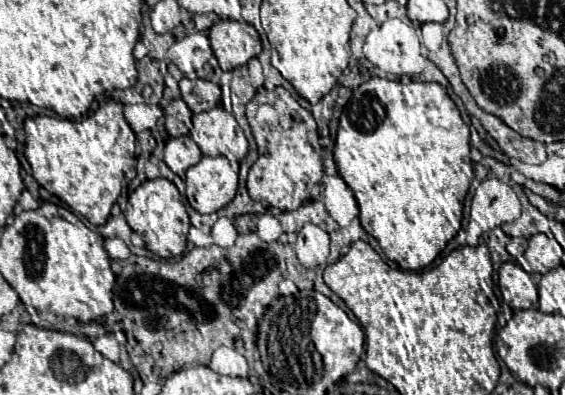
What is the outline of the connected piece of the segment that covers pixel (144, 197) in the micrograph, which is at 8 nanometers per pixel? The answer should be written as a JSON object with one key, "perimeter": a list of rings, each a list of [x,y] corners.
{"perimeter":[[[156,178],[156,180],[142,182],[128,198],[128,208],[124,214],[126,214],[126,222],[130,224],[130,228],[146,236],[146,246],[152,254],[170,258],[170,256],[180,256],[184,252],[186,240],[188,240],[190,218],[180,200],[178,188],[170,180]]]}

